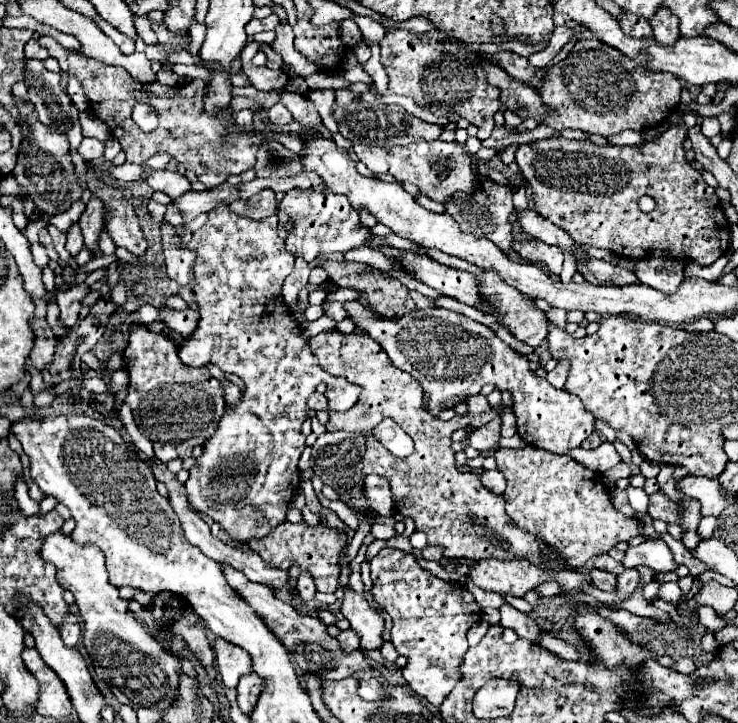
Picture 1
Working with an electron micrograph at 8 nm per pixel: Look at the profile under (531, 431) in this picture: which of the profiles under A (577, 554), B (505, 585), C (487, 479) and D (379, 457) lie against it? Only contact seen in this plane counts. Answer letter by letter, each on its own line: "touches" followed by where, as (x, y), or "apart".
A: touches (545, 450)
B: apart
C: apart
D: touches (391, 360)

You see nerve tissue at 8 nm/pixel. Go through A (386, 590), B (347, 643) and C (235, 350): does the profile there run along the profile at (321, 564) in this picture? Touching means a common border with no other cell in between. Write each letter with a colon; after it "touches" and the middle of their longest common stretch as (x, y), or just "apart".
A: apart
B: apart
C: touches (267, 534)

